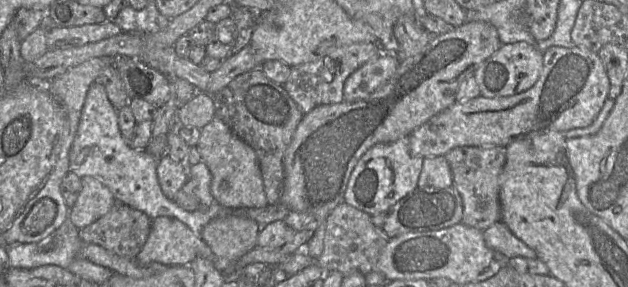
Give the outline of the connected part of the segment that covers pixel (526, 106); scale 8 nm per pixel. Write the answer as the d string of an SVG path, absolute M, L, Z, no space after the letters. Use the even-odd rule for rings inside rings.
M574 45L571 48L552 46L544 54L541 74L528 90L506 97L475 98L456 102L418 127L410 135L410 153L416 157L445 156L460 146L507 147L512 141L533 132L557 131L565 133L591 125L609 97L610 79L598 53Z

